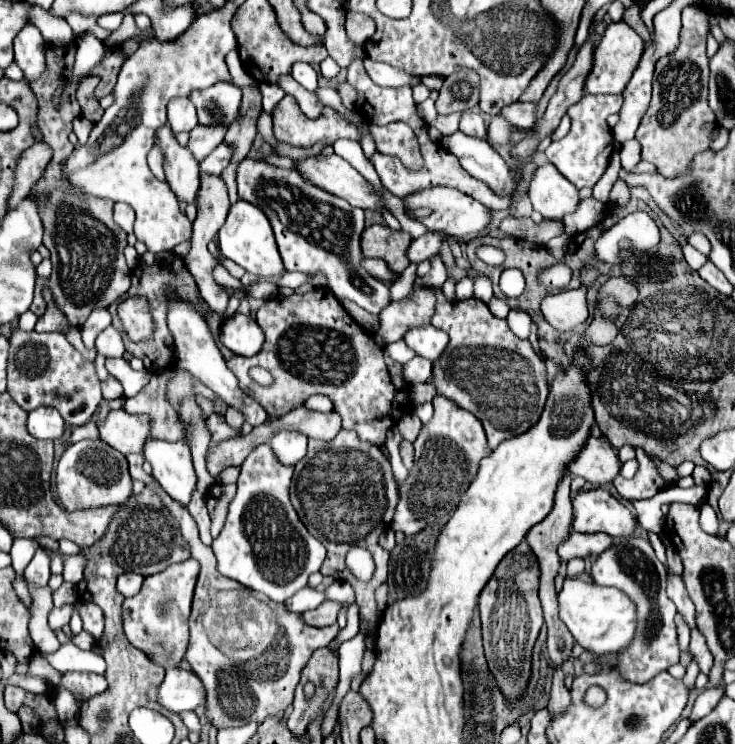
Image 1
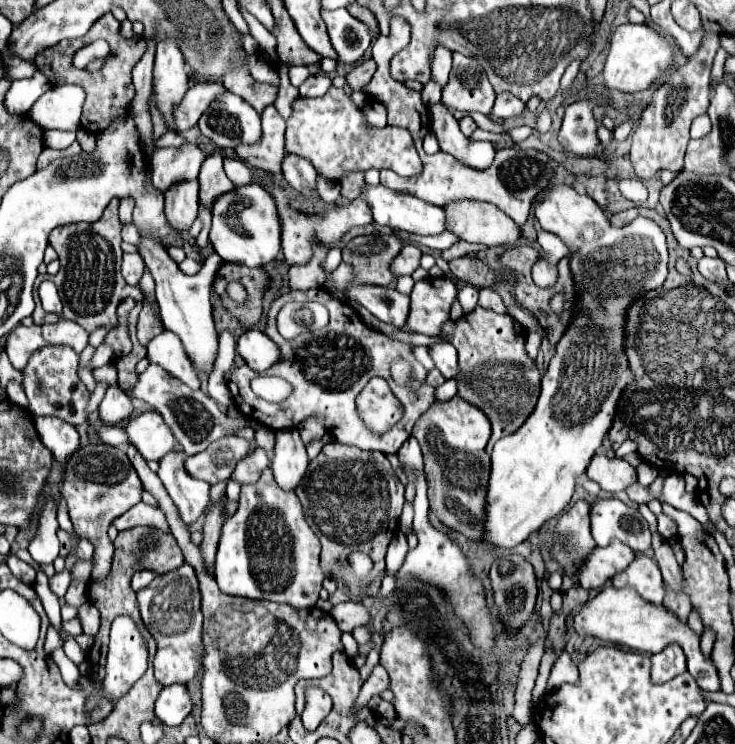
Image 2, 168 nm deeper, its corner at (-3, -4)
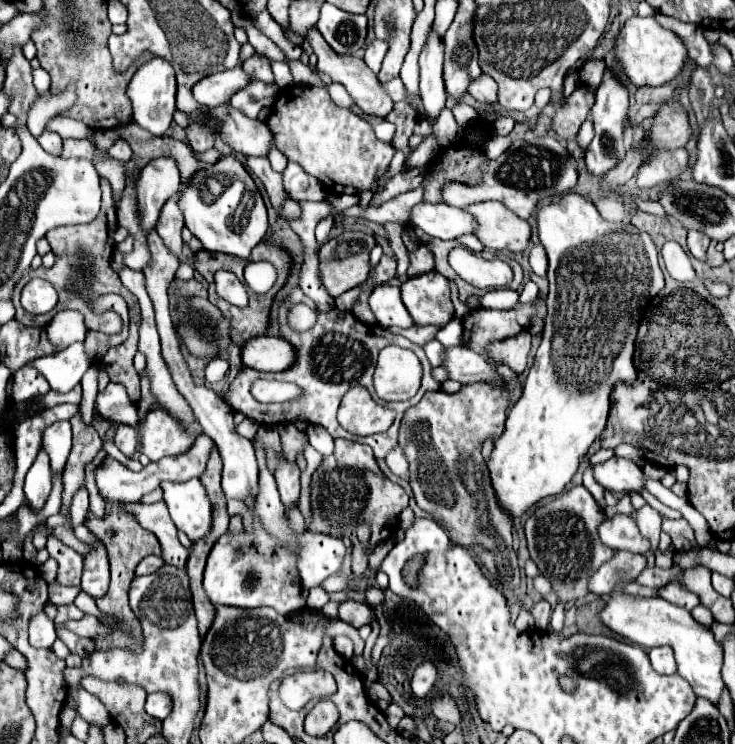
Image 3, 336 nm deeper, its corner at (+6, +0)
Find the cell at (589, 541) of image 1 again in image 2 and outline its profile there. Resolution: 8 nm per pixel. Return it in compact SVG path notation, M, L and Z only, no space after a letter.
M611 541L607 547L595 547L587 559L579 565L577 577L583 589L599 589L615 573L625 569L633 561L635 551L623 545L621 541Z

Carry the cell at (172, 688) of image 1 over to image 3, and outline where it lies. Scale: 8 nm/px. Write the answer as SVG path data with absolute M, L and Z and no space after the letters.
M150 693L146 699L146 713L154 719L164 721L172 709L172 699L164 693Z

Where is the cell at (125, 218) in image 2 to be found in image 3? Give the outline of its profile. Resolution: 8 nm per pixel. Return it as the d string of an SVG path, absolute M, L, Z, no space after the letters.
M108 159L108 161L102 161L102 163L96 163L96 171L100 173L100 177L106 177L112 183L114 195L124 189L126 175L124 175L124 163L122 161Z

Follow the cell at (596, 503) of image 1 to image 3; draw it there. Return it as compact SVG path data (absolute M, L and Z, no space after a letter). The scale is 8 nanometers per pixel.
M618 515L614 519L606 519L598 531L602 543L614 551L630 551L640 555L646 555L650 551L650 541L640 537L634 517Z

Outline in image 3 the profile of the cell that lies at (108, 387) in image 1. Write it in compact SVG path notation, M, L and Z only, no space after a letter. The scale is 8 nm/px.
M108 383L108 387L102 393L98 393L96 411L100 413L102 419L110 423L126 423L126 425L138 423L136 403L128 399L128 393L120 383Z

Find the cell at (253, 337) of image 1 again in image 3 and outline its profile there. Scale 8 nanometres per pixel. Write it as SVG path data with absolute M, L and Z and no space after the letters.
M254 337L242 349L242 363L256 371L286 371L296 363L296 347L282 337Z

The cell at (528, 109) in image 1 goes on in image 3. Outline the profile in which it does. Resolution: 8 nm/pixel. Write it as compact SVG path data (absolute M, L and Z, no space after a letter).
M482 73L480 77L484 77L484 79L472 79L470 81L470 85L468 85L468 93L478 101L478 103L496 103L498 101L498 85L496 85L496 81L490 77L490 75L486 75L486 73Z

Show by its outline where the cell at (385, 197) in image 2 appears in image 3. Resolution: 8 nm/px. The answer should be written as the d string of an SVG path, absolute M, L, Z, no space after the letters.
M424 201L412 209L410 221L436 239L458 239L460 235L474 233L478 227L476 219L464 209L456 209L446 203L432 205Z

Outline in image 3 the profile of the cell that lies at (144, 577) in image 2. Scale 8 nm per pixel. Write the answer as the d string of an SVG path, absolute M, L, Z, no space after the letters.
M148 555L144 557L138 567L136 567L136 575L150 575L154 573L156 569L160 569L164 565L164 559L162 557L156 557L156 555Z

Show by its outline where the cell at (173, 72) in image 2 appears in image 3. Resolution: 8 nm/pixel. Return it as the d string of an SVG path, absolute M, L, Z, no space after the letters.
M154 57L152 61L144 63L132 77L132 81L128 83L126 95L132 103L132 117L134 121L146 129L148 133L162 137L166 135L170 123L172 123L172 113L176 111L176 77L174 77L174 69L168 67L168 63L160 57Z

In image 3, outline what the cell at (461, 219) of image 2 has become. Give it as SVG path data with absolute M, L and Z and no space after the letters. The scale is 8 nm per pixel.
M500 201L474 203L466 211L470 211L476 221L480 221L476 237L484 243L486 249L524 253L524 249L528 247L532 235L530 223L520 219Z

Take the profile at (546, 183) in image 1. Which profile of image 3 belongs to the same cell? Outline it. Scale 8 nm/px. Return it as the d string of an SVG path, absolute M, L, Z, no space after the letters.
M568 193L562 199L542 207L538 211L538 233L540 233L540 243L546 249L548 255L548 281L550 281L550 293L548 293L548 315L546 315L546 325L544 325L544 333L542 333L542 343L538 347L534 365L524 381L524 393L522 397L516 401L516 405L510 409L508 413L508 421L506 421L506 429L504 433L494 441L494 451L490 455L488 461L488 469L490 469L490 477L492 477L492 485L496 489L496 497L498 501L504 505L504 509L508 513L512 513L514 517L520 517L522 513L526 513L534 503L538 503L540 499L548 497L548 495L558 495L564 491L566 483L572 479L572 475L578 469L580 457L586 455L588 447L594 443L596 437L600 437L600 433L606 427L606 419L608 419L608 409L610 409L610 393L616 385L616 381L636 381L638 373L634 369L632 357L634 357L634 341L636 341L636 333L640 327L640 319L644 313L644 303L646 299L656 297L662 289L664 289L664 275L658 267L658 259L656 259L656 247L652 243L652 239L646 233L640 233L636 227L632 225L622 225L622 229L610 221L604 221L602 215L596 211L596 207L586 201L584 197L576 195L576 193Z

